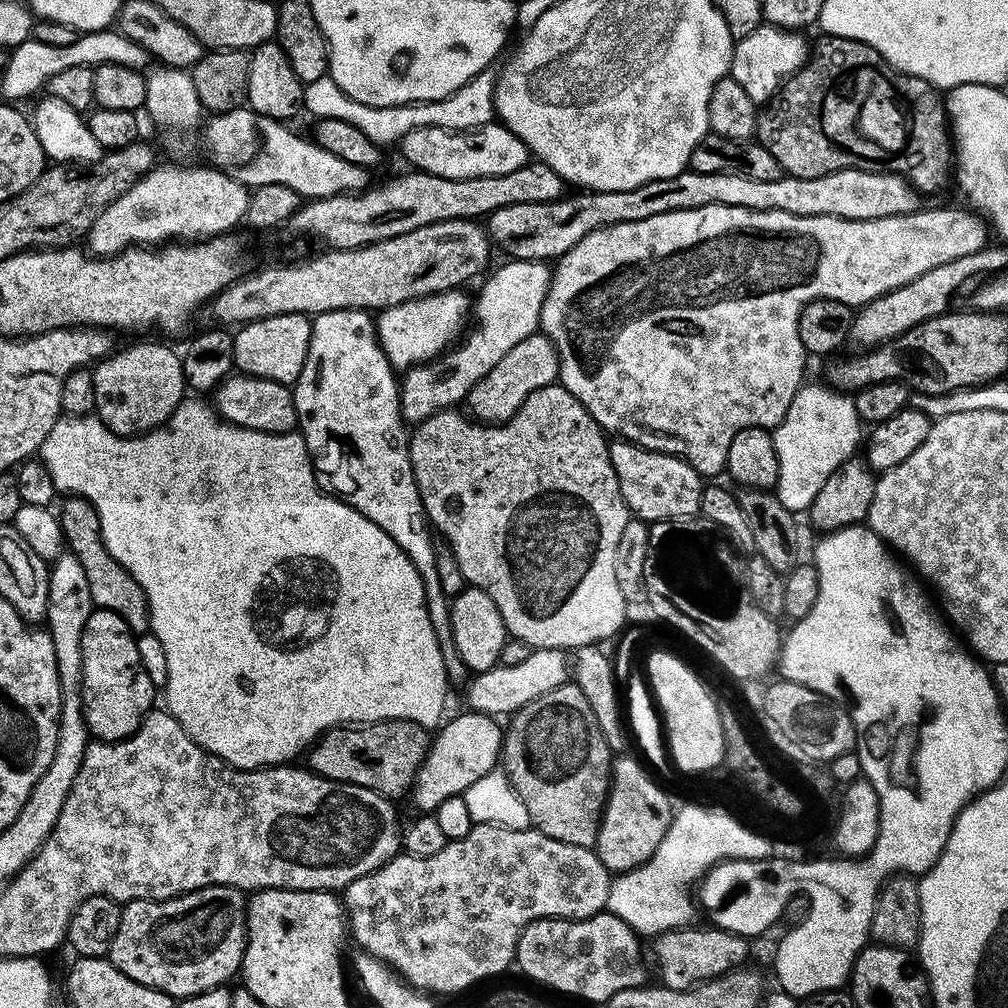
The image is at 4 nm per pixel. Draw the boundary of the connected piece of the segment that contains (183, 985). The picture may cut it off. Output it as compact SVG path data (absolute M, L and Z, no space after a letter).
M211 884L205 888L199 888L193 892L183 892L180 896L171 896L168 900L130 900L123 905L120 921L118 922L118 934L108 947L107 959L111 960L112 965L122 974L126 974L134 982L142 986L150 986L159 992L165 992L166 995L173 998L187 998L197 996L203 992L209 992L212 988L218 988L227 985L228 979L234 977L240 971L240 963L244 957L244 945L248 943L248 908L244 904L245 893L238 888L232 888L228 884Z

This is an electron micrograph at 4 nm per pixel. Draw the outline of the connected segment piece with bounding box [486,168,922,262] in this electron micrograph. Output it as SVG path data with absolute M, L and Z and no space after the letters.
M847 168L826 174L822 178L798 178L787 174L777 180L758 182L733 172L700 174L685 170L674 178L658 178L634 190L609 192L577 191L577 196L565 194L550 202L530 202L506 206L486 220L486 231L495 244L514 260L555 261L566 255L586 234L622 222L638 222L674 210L690 210L711 204L753 208L756 212L785 212L795 216L833 216L847 220L877 220L887 216L906 216L921 207L921 193L903 175L894 172L867 172Z

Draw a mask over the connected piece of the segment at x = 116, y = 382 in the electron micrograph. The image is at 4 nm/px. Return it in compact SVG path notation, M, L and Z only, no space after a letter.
M132 344L129 348L119 348L91 369L95 415L119 436L155 432L186 399L181 353L164 344Z

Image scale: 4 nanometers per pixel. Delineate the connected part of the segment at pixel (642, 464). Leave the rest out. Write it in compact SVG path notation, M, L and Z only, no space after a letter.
M620 438L609 447L608 453L622 490L622 498L628 503L633 517L645 522L657 520L682 520L700 512L702 477L686 460L667 456L664 452L652 452L647 446L629 444Z

